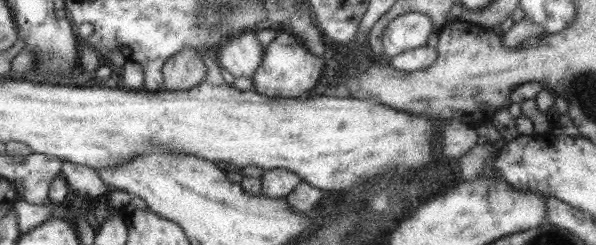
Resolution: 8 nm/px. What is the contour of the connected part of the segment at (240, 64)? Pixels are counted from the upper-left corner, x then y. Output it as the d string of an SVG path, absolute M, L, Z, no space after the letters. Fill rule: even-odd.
M256 30L242 31L222 43L219 49L219 66L226 68L234 78L252 78L262 63L264 51Z

